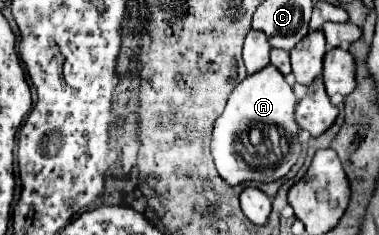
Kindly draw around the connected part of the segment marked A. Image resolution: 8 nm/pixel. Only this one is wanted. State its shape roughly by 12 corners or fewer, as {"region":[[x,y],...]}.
{"region":[[272,64],[214,124],[218,174],[272,182],[300,156],[296,96]]}

